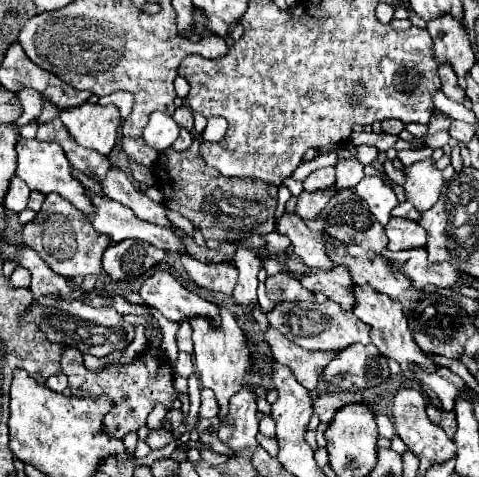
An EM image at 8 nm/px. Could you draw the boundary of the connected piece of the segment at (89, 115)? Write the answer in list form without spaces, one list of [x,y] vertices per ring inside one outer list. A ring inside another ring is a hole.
[[[83,104],[71,110],[61,110],[59,118],[73,134],[75,142],[83,148],[91,148],[99,154],[109,154],[117,142],[117,130],[121,116],[117,106],[107,104]]]

